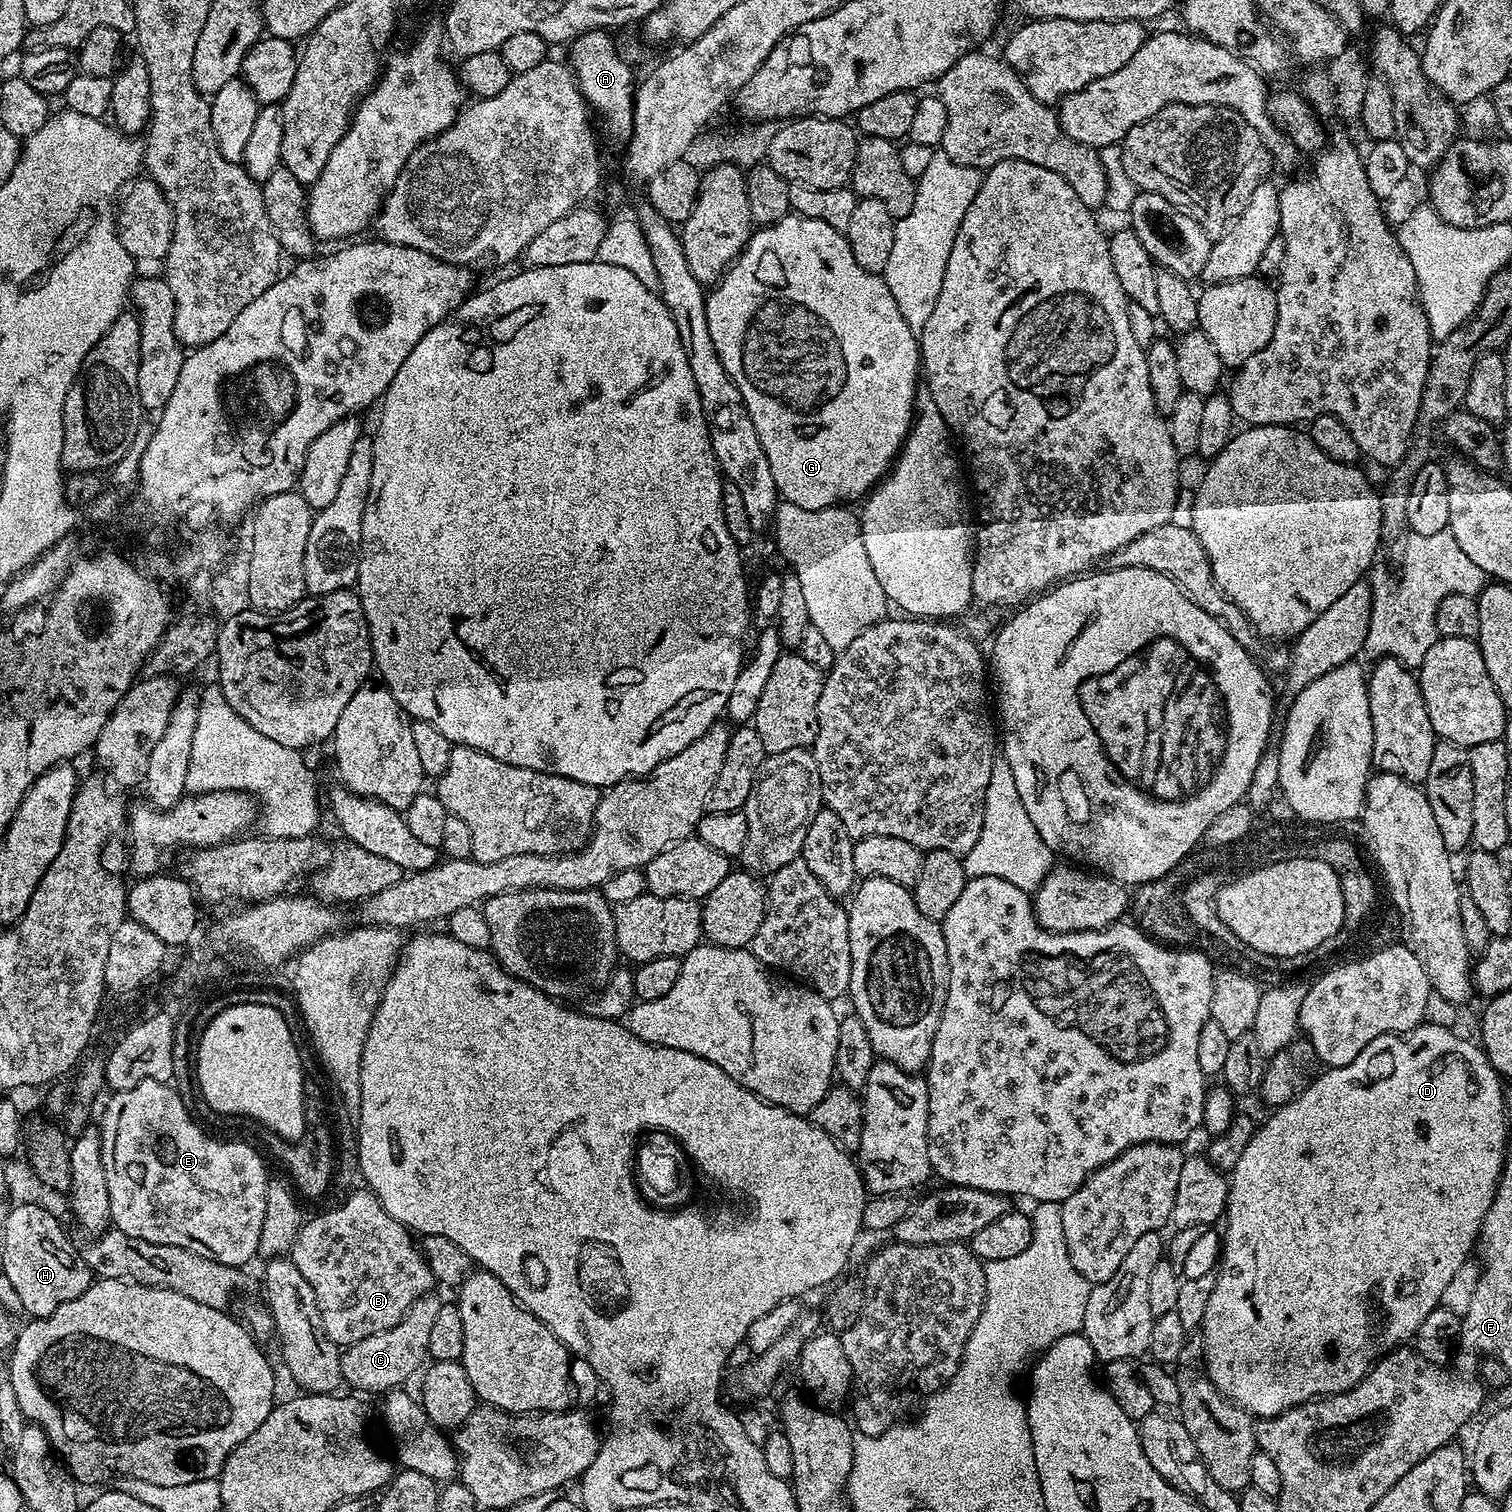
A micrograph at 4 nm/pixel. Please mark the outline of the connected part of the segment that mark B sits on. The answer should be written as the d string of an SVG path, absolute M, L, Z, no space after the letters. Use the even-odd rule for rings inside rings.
M364 1186L350 1193L345 1204L301 1223L290 1259L294 1266L298 1266L302 1278L310 1282L314 1298L318 1298L322 1326L326 1326L326 1334L335 1344L347 1346L362 1342L362 1338L370 1338L382 1330L390 1330L390 1326L398 1326L398 1322L411 1310L412 1304L433 1291L430 1266L417 1241L415 1244L412 1239L414 1236L410 1229L398 1222L398 1218L390 1218L382 1202L378 1202L375 1194Z

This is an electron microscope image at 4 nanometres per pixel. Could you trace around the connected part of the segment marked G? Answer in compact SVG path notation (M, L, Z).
M795 214L783 216L777 224L757 227L747 246L741 250L740 257L707 293L706 326L710 326L710 342L714 342L718 358L722 358L726 374L734 386L738 386L742 402L750 414L750 422L754 422L754 430L758 430L758 442L762 442L762 450L766 450L766 462L770 462L770 474L774 474L777 493L783 499L794 502L794 506L802 506L802 510L835 508L845 502L852 502L848 500L859 501L867 497L891 469L908 437L918 391L916 376L918 380L922 372L922 361L918 338L910 326L906 326L906 318L902 318L898 311L898 302L894 302L894 294L890 294L883 275L862 270L862 266L854 262L847 235L834 230L834 226L826 226L826 222Z

